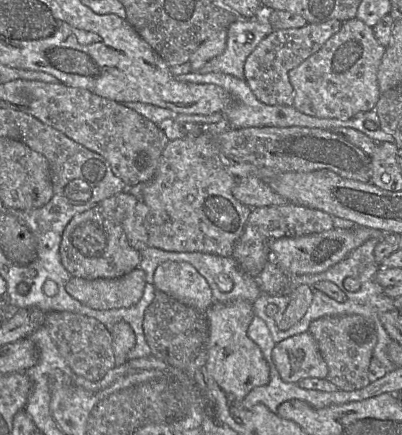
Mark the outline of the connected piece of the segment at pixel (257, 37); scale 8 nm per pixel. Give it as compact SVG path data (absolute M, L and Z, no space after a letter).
M238 17L227 28L225 50L196 72L200 74L224 73L244 79L244 65L247 57L272 31L270 23L261 23L255 17Z

